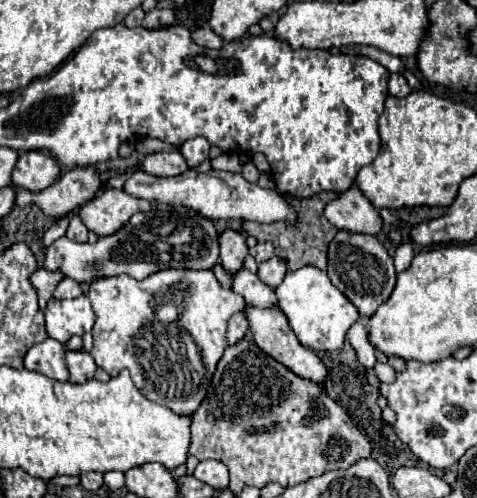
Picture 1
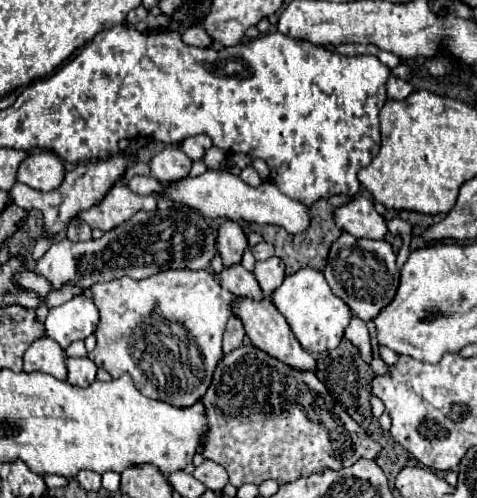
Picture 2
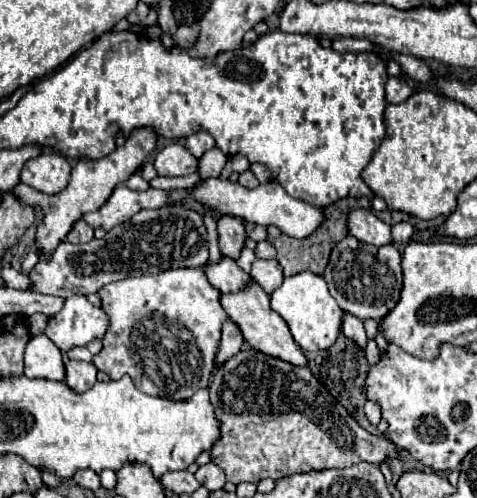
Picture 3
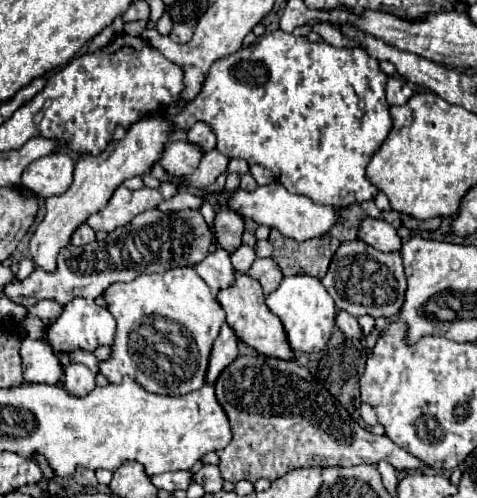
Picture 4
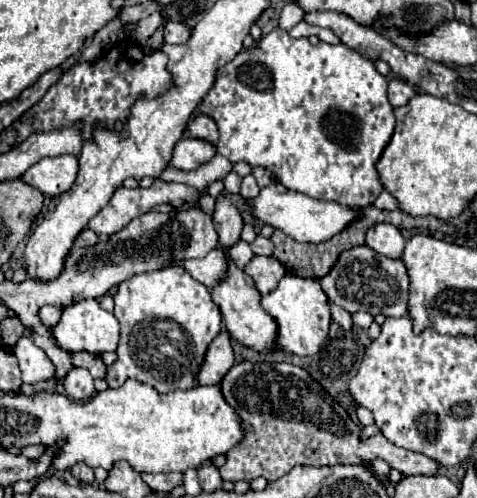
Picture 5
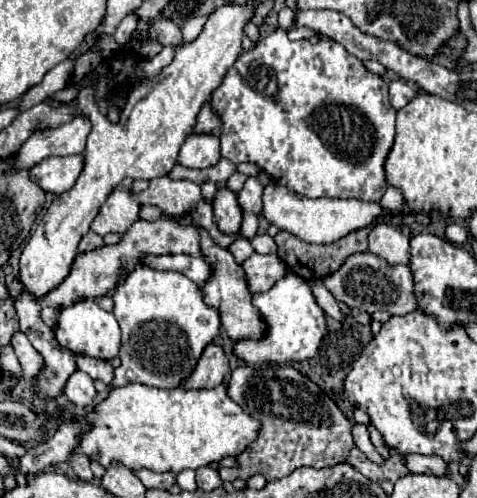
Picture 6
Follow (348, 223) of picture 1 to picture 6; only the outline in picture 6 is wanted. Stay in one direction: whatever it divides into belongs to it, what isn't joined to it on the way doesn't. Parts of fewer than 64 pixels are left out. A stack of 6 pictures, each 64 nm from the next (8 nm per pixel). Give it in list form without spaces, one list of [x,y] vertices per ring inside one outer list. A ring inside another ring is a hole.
[[[378,224],[368,234],[368,250],[388,264],[410,264],[408,258],[410,240],[400,232],[400,228],[390,224]]]

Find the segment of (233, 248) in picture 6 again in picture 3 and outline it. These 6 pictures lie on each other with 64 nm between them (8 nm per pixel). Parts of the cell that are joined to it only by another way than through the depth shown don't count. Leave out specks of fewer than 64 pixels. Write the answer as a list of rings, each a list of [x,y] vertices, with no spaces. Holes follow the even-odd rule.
[[[244,248],[244,250],[242,250],[242,254],[240,254],[240,258],[238,258],[236,262],[238,262],[238,266],[240,266],[244,272],[250,272],[250,268],[252,268],[252,262],[254,262],[254,260],[256,260],[254,250]]]

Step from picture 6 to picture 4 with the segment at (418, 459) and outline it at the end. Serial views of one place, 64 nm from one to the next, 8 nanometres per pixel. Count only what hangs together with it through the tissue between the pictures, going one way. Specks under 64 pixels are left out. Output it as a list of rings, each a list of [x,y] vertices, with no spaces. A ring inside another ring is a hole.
[[[260,354],[254,356],[238,356],[230,366],[220,372],[216,384],[216,400],[224,408],[230,428],[232,440],[218,454],[218,468],[222,478],[228,482],[256,482],[258,478],[278,480],[294,468],[310,468],[310,466],[356,466],[356,464],[378,464],[380,460],[390,462],[398,470],[410,470],[422,466],[422,462],[408,454],[404,448],[396,446],[388,436],[374,436],[358,422],[350,418],[344,406],[318,382],[312,378],[308,368],[298,366],[296,362],[286,362],[278,358],[264,358]]]

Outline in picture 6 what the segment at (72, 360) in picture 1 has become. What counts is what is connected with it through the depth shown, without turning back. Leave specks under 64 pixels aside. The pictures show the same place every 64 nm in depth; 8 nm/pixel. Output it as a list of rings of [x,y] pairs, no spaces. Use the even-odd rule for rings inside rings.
[[[76,370],[68,382],[66,382],[66,388],[64,388],[64,394],[68,396],[68,400],[80,408],[86,408],[94,402],[94,396],[96,396],[96,390],[94,390],[94,380],[82,372],[82,370]]]

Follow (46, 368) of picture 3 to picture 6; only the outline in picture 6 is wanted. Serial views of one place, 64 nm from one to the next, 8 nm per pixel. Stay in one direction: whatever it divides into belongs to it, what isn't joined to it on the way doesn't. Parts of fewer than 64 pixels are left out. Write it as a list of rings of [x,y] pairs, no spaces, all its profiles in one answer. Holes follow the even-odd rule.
[[[24,332],[14,334],[12,348],[20,360],[24,380],[34,380],[40,374],[40,370],[44,368],[44,358],[34,350],[34,346],[30,344],[30,340],[26,338]]]

